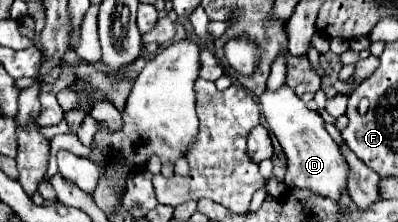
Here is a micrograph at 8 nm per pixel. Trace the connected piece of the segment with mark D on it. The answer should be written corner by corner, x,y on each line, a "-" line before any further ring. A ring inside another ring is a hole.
282,84
278,90
264,90
264,94
258,98
262,106
262,114
270,126
270,130
276,134
284,154
286,154
286,178
284,184
288,188
310,188
318,194
324,194
326,198
340,198
340,192
346,188
348,178
348,164
338,148
338,144
330,138
330,134
324,130
324,120
318,112
312,112
306,108
306,104
290,90
288,84

